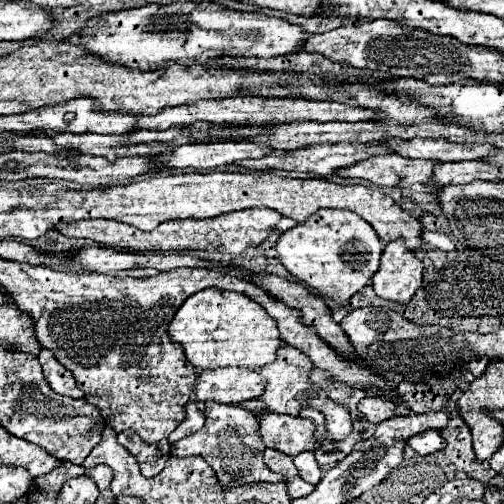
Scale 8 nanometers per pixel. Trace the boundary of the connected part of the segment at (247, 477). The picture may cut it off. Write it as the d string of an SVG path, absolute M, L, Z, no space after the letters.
M205 401L205 415L207 415L207 425L203 425L197 433L191 437L183 437L181 441L171 445L171 455L183 457L183 455L199 455L203 457L211 469L215 471L219 485L223 489L233 489L241 487L247 483L257 483L257 481L283 481L281 475L273 473L265 463L263 463L263 451L265 443L259 437L259 419L251 411L245 411L237 405L219 405L215 401Z

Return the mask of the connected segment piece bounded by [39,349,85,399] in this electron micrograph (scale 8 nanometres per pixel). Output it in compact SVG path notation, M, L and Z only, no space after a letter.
M43 349L39 353L39 361L43 365L43 373L45 373L51 389L55 389L59 395L67 395L67 397L73 397L73 399L85 397L85 393L77 387L73 373L69 369L65 369L49 349Z

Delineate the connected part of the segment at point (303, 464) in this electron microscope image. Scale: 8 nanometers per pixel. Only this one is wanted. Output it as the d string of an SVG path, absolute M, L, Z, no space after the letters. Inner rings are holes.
M301 453L299 457L293 457L297 469L299 469L299 475L307 481L307 483L313 483L317 485L321 481L321 469L313 457L313 453Z

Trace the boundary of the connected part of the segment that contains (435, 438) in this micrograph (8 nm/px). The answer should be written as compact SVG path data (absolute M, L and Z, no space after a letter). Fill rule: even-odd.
M429 429L429 431L423 431L423 433L415 435L415 437L411 437L411 441L409 441L407 445L409 445L415 453L419 453L419 455L429 455L429 453L435 453L435 451L445 449L447 443L443 441L443 437L441 437L439 431Z

